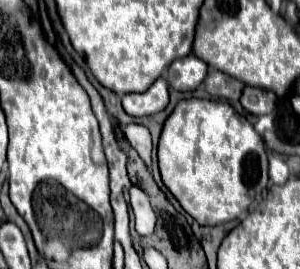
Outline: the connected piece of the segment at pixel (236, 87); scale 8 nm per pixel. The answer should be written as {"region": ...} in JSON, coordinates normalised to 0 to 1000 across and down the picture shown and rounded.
{"region":[[[700,257],[693,264],[693,286],[687,286],[687,338],[713,361],[733,361],[733,368],[760,368],[760,375],[793,375],[800,353],[807,353],[807,331],[813,331],[813,309],[727,264],[727,257]]]}

